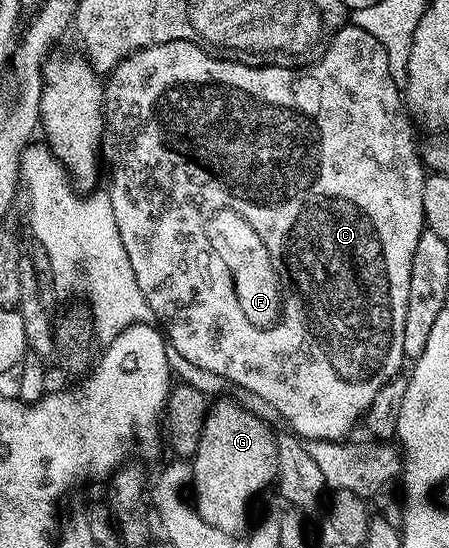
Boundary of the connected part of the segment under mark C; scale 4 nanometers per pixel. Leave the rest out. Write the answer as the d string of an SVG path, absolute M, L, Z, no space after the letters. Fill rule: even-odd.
M353 23L343 25L342 29L330 40L330 44L326 46L324 52L315 60L314 64L305 66L301 71L286 69L283 65L245 65L239 61L225 60L207 51L201 45L194 45L191 41L169 41L168 43L160 43L147 49L140 49L136 53L131 53L125 61L120 62L105 78L104 132L101 152L104 154L105 164L106 161L110 164L110 186L108 186L108 192L112 199L112 215L116 215L116 227L130 229L132 227L134 209L142 209L144 189L156 187L158 183L162 185L162 205L158 205L158 221L136 221L136 237L120 237L120 240L124 243L124 251L128 251L128 263L132 263L132 271L136 275L136 283L140 283L140 291L144 291L144 299L148 299L148 307L153 311L155 318L159 322L162 320L163 326L161 325L161 328L164 330L164 336L169 348L184 359L188 359L188 363L197 363L204 371L212 371L212 375L225 377L231 386L239 385L240 388L247 389L252 396L259 397L264 404L271 405L291 425L287 426L297 436L305 440L345 442L351 436L349 433L353 431L354 424L358 420L359 424L367 416L370 404L376 399L380 387L384 387L393 377L399 376L403 372L402 364L407 360L404 355L404 311L408 311L408 279L412 279L412 255L416 255L416 243L420 243L420 235L422 230L426 228L426 220L424 219L424 183L428 173L422 164L419 142L417 140L414 142L413 123L415 124L404 104L400 86L392 79L392 75L388 71L388 55L384 51L384 47L380 47L380 42L373 35L368 35L368 31L356 27ZM220 213L234 213L238 219L242 219L252 229L252 233L256 237L262 237L260 243L262 243L262 247L266 251L270 267L280 269L280 275L282 275L282 289L286 289L282 325L278 329L274 329L274 331L260 333L260 337L238 337L238 325L244 325L246 321L240 321L240 317L236 321L230 321L230 317L224 317L224 305L214 305L214 287L208 287L212 283L222 281L222 269L204 269L204 259L206 259L206 247L204 245L212 245L210 227L212 227L212 221Z

